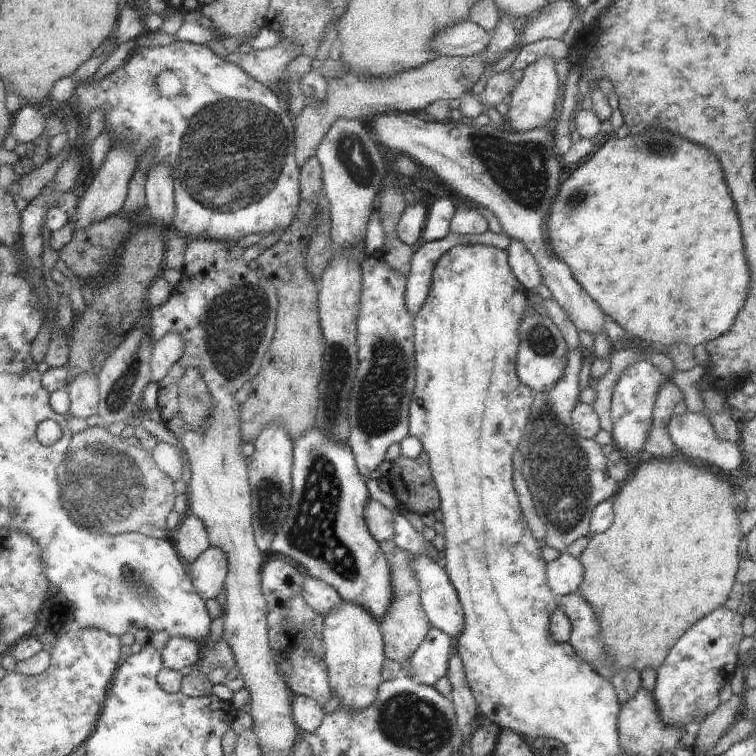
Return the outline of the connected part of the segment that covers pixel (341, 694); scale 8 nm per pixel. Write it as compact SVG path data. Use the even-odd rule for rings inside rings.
M344 600L340 607L333 609L326 616L324 633L324 656L331 672L336 704L351 709L373 706L379 694L379 687L385 682L384 664L389 660L383 622L360 603Z

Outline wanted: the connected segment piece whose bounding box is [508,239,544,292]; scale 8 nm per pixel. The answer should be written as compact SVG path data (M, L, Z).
M517 239L511 240L512 244L508 252L511 255L511 266L516 277L528 292L536 290L544 280L536 265L536 260L523 243L520 243Z

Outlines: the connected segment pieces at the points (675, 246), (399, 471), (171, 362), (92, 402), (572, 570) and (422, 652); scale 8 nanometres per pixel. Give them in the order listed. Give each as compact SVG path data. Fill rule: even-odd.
M646 130L634 135L629 134L625 138L612 138L598 148L590 160L573 172L567 173L567 178L561 182L558 195L551 206L546 220L547 240L552 246L551 250L559 260L568 264L574 279L582 289L596 302L602 313L610 316L626 331L627 337L640 338L643 343L648 344L660 342L660 344L688 344L695 347L699 344L706 345L733 328L734 318L746 302L750 278L736 204L724 182L724 172L716 154L664 130Z
M426 450L416 459L402 456L392 464L388 479L406 509L420 516L441 511L441 493Z
M171 333L155 344L152 369L157 382L164 381L172 368L184 357L185 341L177 333Z
M92 374L81 375L70 381L66 391L71 398L70 412L80 419L92 418L99 414L101 406L101 391L99 378Z
M567 552L548 564L548 583L559 597L578 591L583 584L583 575L584 570L579 558Z
M434 626L428 632L427 642L424 642L412 658L415 668L410 676L420 685L435 686L444 676L449 677L456 649L456 640Z

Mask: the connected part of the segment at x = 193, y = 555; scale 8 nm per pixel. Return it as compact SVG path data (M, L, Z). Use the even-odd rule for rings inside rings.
M196 514L183 518L178 528L172 533L171 540L178 548L181 557L192 564L213 546L204 520Z

